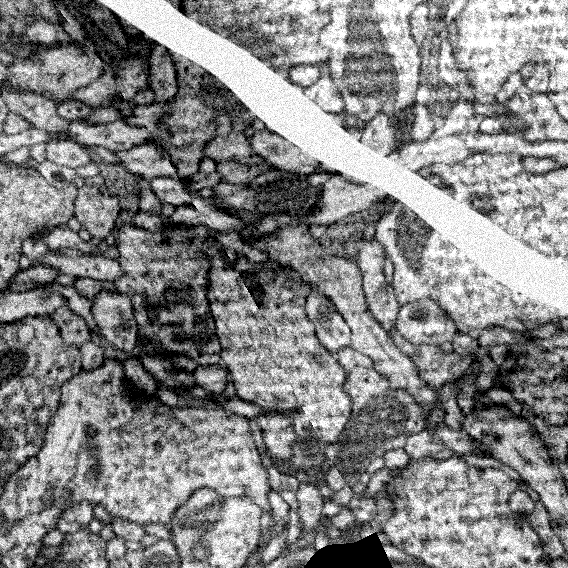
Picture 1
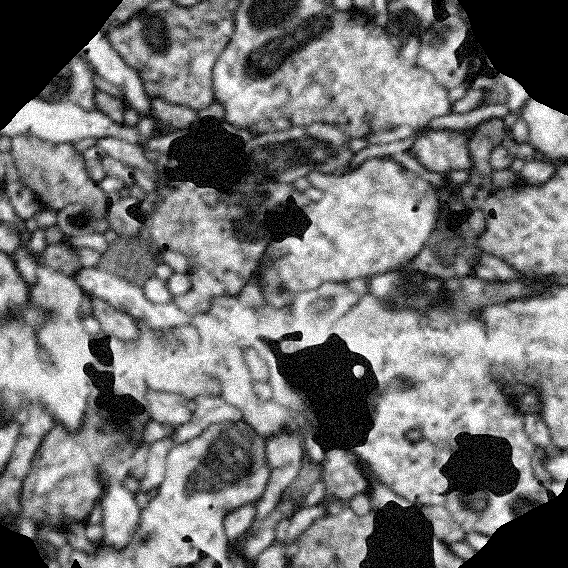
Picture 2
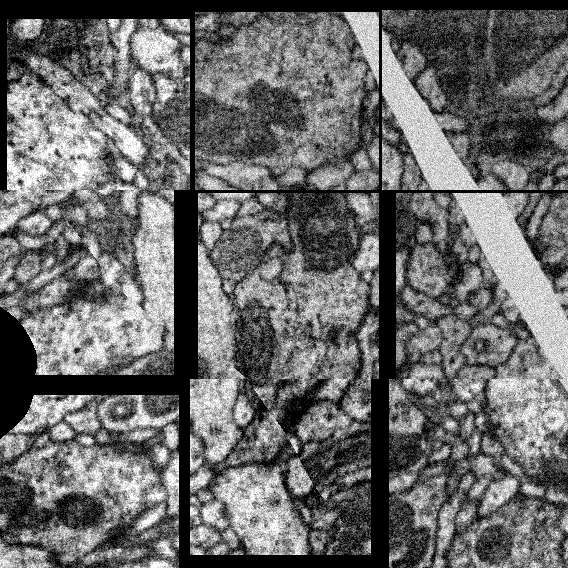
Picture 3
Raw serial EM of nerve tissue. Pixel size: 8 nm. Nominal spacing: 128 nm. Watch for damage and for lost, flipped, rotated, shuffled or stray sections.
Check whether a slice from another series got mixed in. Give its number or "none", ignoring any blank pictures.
none

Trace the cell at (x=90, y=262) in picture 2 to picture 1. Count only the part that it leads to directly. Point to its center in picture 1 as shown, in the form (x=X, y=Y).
(x=68, y=154)

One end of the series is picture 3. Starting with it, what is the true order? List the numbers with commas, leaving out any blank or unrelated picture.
3, 1, 2

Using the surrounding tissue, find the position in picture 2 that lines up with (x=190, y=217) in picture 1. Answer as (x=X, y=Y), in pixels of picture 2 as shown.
(x=199, y=287)

